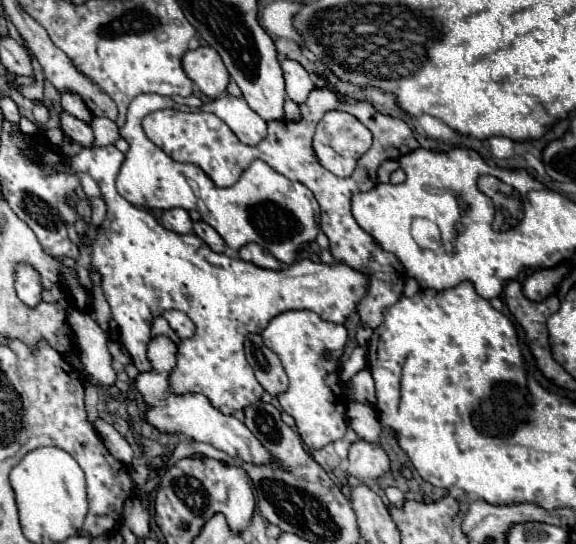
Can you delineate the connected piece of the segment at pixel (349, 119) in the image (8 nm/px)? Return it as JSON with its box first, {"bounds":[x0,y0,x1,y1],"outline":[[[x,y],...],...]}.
{"bounds":[314,111,372,177],"outline":[[[328,111],[318,123],[314,135],[314,151],[318,161],[338,177],[352,175],[358,159],[370,149],[370,145],[372,145],[372,133],[356,117],[344,111]]]}

